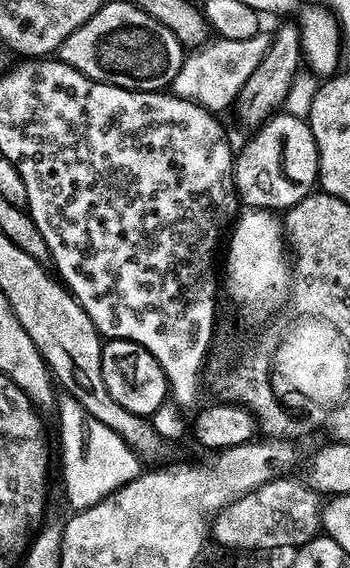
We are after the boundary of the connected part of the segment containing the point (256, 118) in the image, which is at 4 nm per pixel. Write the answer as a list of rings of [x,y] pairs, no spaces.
[[[295,22],[284,23],[276,32],[271,32],[266,53],[260,58],[254,73],[250,73],[246,85],[240,90],[240,96],[236,98],[234,112],[240,118],[241,125],[257,129],[277,114],[283,108],[284,98],[287,97],[288,89],[301,67],[299,26]]]

